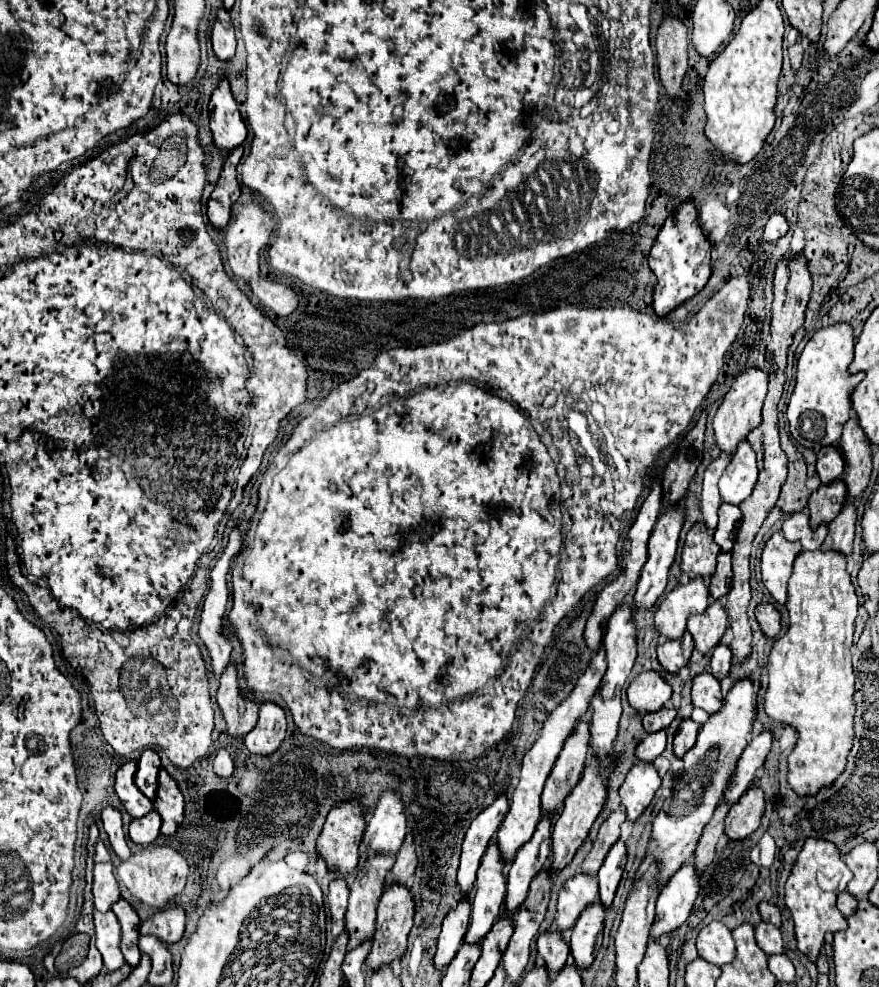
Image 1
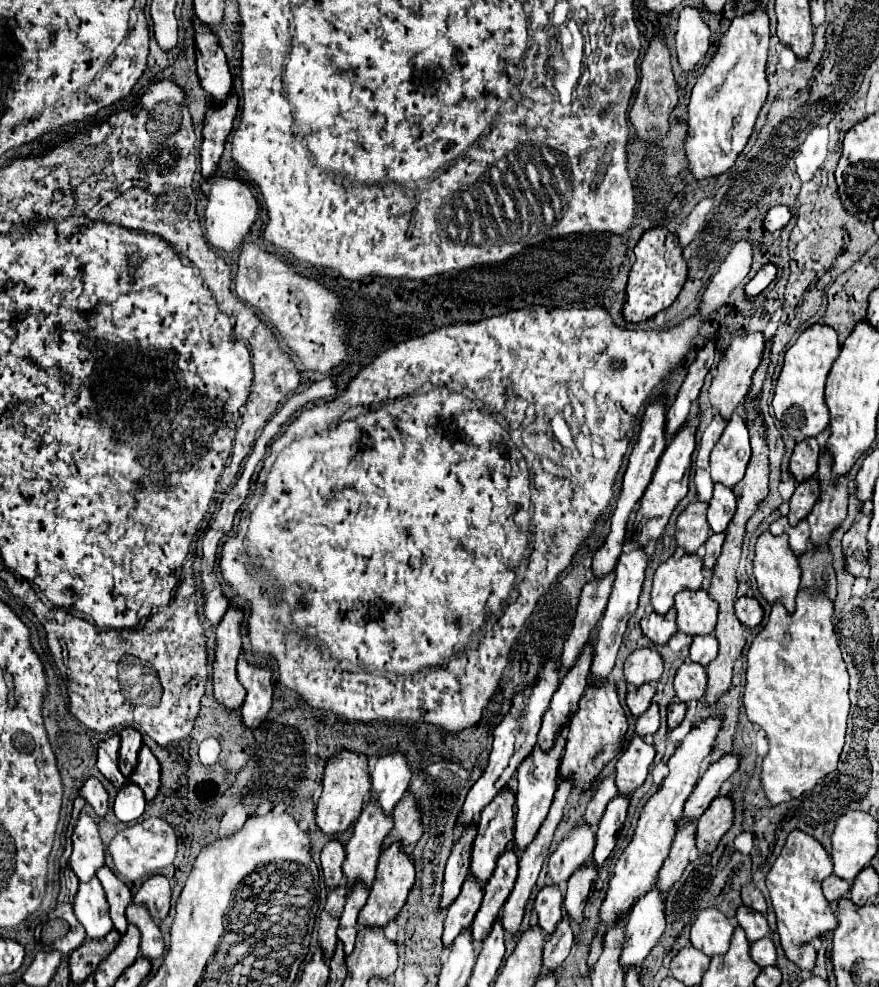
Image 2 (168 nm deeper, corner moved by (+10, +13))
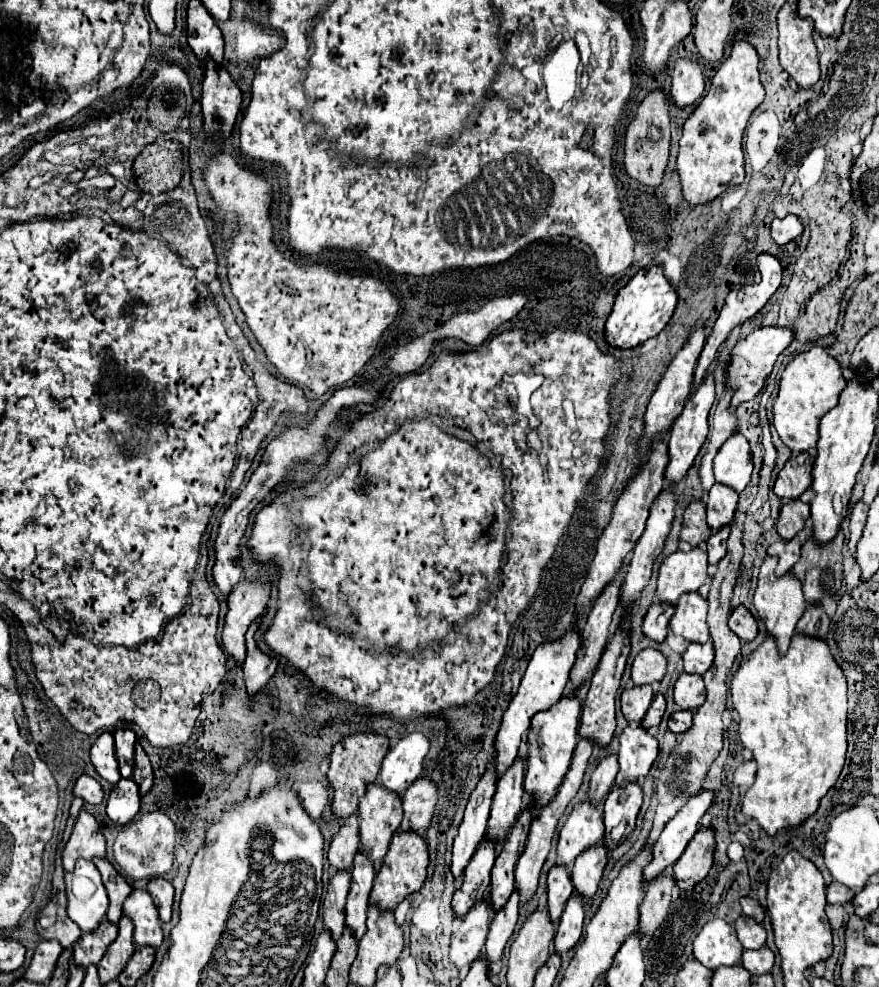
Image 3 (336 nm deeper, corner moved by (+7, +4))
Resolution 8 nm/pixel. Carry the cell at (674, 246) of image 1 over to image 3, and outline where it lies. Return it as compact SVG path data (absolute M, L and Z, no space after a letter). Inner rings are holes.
M662 265L642 267L616 295L614 309L606 321L606 339L610 345L630 349L642 345L646 339L656 337L672 319L678 305L676 287L666 279Z

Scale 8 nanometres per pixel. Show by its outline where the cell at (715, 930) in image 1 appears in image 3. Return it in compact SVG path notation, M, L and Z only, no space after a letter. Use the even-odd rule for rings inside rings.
M724 919L708 921L694 939L694 957L712 971L722 965L740 963L742 951L736 929Z

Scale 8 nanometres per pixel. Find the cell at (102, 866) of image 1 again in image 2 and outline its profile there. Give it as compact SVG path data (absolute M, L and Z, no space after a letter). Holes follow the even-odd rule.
M89 814L79 816L73 830L73 852L69 856L69 866L79 880L91 880L97 868L103 866L103 844L97 832L97 824Z

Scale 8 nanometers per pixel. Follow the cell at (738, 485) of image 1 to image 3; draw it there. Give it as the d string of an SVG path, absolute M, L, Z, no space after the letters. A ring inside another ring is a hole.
M734 433L714 457L716 483L732 487L742 493L752 475L752 453L748 439L742 433Z

